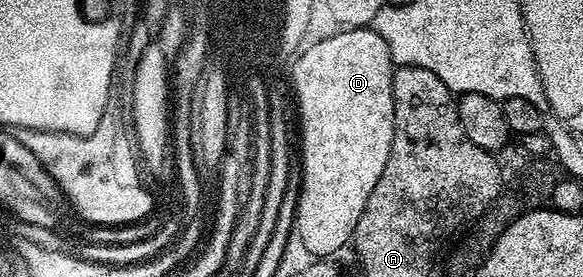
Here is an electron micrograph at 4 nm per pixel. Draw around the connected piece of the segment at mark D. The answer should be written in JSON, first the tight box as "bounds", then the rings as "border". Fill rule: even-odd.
{"bounds":[290,26,396,257],"border":[[[373,26],[351,27],[349,29],[338,29],[335,35],[314,43],[310,48],[307,46],[293,60],[294,68],[290,71],[290,79],[294,82],[294,91],[298,94],[298,111],[302,114],[302,192],[298,198],[298,217],[296,220],[296,232],[304,239],[304,244],[311,250],[314,257],[334,257],[342,246],[349,244],[354,238],[354,230],[364,213],[365,203],[372,194],[373,187],[380,181],[380,175],[384,173],[384,167],[388,163],[389,151],[392,149],[394,137],[394,105],[393,105],[393,77],[396,70],[394,58],[390,55],[388,41],[380,37]]]}

